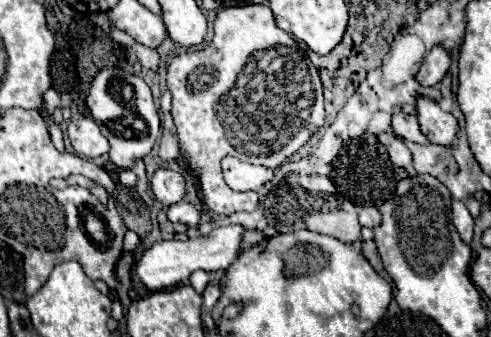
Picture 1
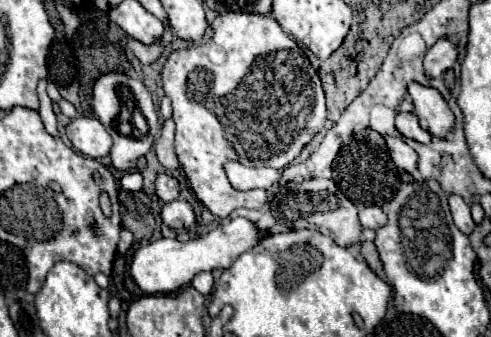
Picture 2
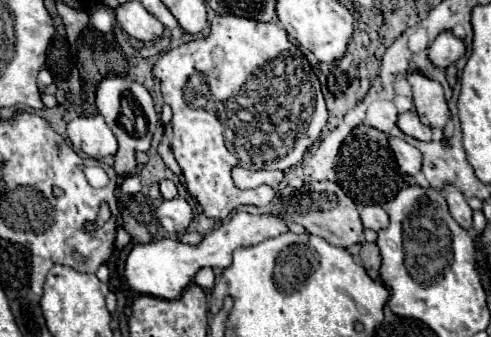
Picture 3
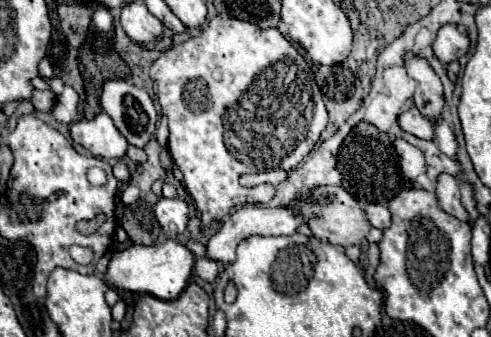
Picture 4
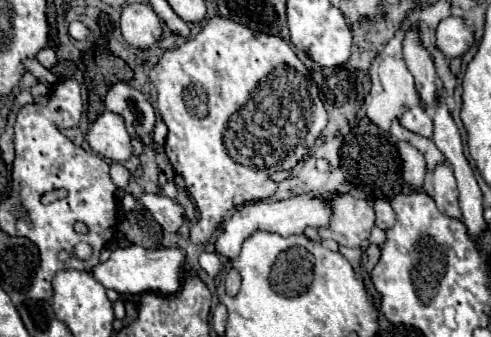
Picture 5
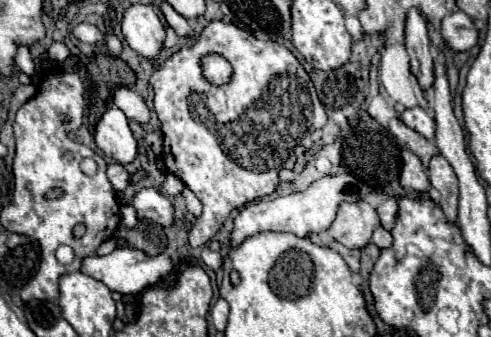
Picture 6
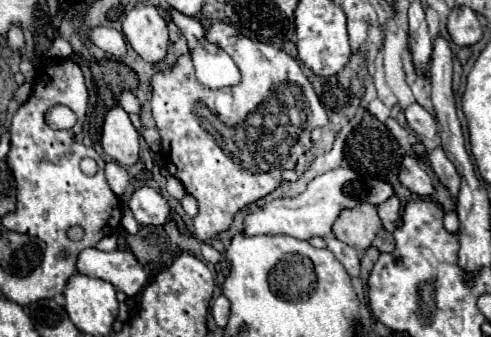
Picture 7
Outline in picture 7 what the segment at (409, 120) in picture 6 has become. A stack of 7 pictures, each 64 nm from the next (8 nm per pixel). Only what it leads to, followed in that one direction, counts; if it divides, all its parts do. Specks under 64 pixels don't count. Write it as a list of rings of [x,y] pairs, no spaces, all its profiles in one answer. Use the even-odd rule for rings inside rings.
[[[416,102],[410,104],[404,110],[404,118],[420,140],[434,140],[438,136],[440,128],[438,128],[436,118],[430,112],[426,112],[420,104],[416,104]]]

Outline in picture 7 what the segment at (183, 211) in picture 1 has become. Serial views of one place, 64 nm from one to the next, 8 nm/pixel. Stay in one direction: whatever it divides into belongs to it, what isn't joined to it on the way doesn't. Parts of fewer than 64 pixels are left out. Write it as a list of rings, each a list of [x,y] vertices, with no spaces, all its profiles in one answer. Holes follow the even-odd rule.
[[[148,186],[138,188],[130,196],[128,208],[134,214],[136,222],[142,226],[162,226],[170,214],[168,202],[156,190],[152,190]]]

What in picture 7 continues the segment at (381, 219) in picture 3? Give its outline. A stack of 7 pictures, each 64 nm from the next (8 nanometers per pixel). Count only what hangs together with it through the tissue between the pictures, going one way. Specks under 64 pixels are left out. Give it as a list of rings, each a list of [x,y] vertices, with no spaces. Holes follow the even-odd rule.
[[[396,196],[388,198],[384,204],[378,206],[378,214],[382,218],[382,224],[388,232],[394,232],[398,222],[400,222],[400,212],[402,212],[402,206],[400,206],[400,200]]]

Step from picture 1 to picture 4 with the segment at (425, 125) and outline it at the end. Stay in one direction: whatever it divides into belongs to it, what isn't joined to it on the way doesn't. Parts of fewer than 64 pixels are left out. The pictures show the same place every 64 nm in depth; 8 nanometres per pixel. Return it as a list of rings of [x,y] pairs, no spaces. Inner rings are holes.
[[[406,52],[404,56],[404,66],[408,74],[416,80],[416,94],[414,102],[416,108],[430,120],[440,118],[442,108],[444,108],[444,94],[442,94],[442,82],[428,64],[426,58]]]

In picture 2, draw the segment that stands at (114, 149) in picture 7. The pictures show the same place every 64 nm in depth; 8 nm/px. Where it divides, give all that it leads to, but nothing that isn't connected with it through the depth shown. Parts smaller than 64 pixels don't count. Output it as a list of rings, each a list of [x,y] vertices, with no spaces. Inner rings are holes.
[[[74,118],[66,126],[66,136],[70,138],[76,152],[90,156],[90,158],[102,158],[108,156],[112,150],[112,138],[108,136],[106,128],[100,124],[98,118]]]

